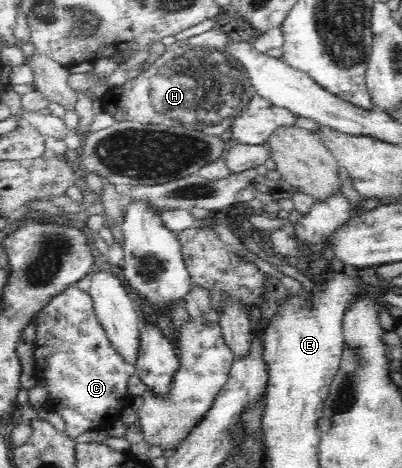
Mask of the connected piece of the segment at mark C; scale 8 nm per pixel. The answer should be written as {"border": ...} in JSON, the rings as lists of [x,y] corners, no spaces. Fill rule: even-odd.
{"border":[[[68,286],[39,312],[35,322],[36,371],[48,395],[44,408],[62,417],[70,437],[111,425],[121,410],[131,405],[128,381],[136,373],[136,366],[113,346],[95,315],[89,293]]]}

